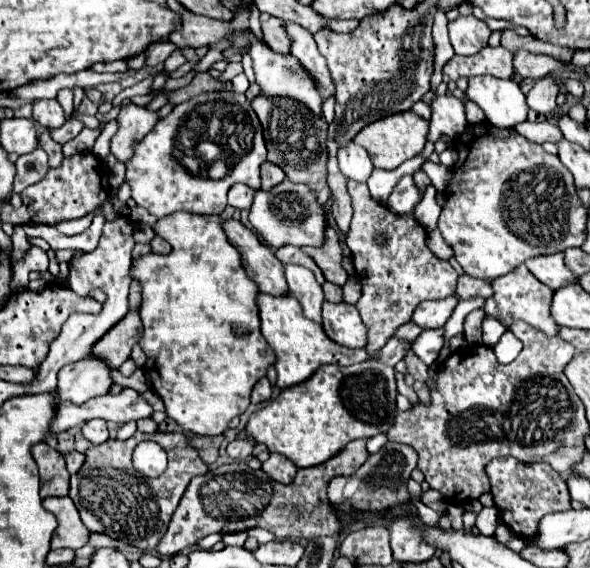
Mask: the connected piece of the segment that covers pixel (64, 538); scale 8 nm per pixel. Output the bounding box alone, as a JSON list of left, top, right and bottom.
[42,496,88,550]

